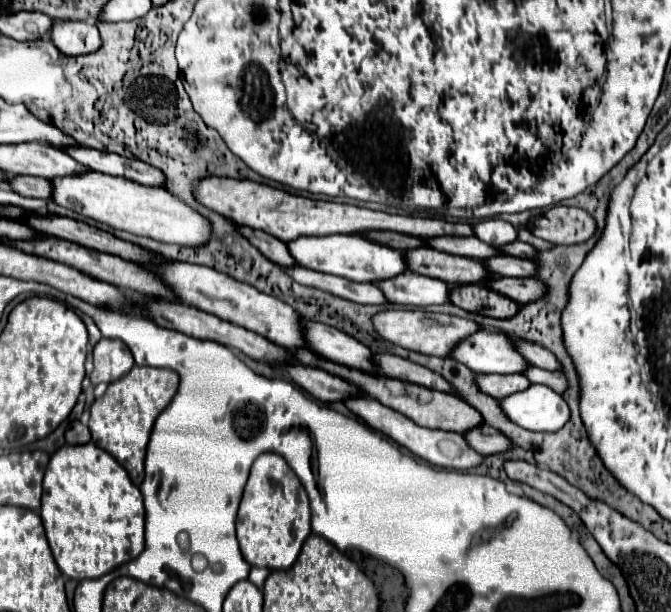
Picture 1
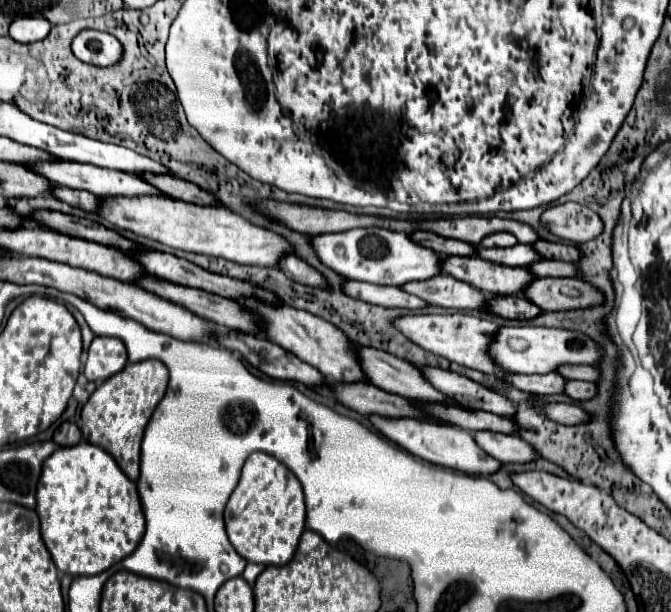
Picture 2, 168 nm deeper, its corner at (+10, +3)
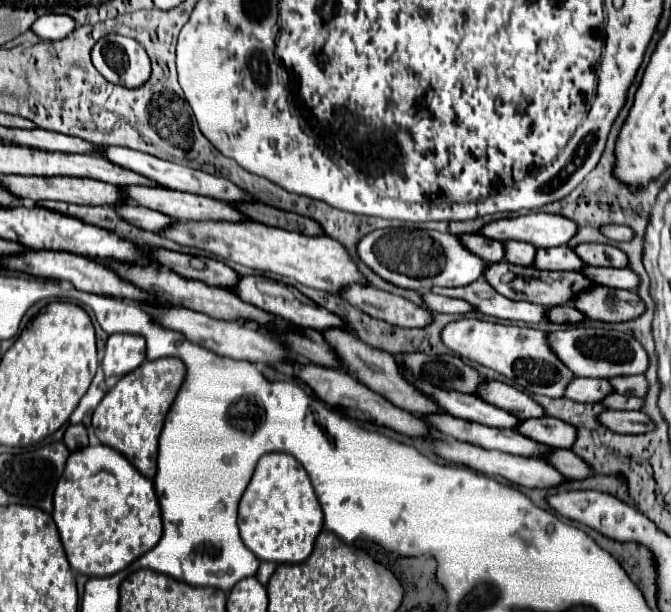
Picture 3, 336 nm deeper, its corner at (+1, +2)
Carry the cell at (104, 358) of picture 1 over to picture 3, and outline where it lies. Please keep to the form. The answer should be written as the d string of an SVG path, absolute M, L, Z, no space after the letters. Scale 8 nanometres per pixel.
M115 333L115 335L109 335L107 339L101 369L105 377L111 377L111 375L123 377L135 371L143 363L143 359L145 359L145 339L141 339L139 335Z

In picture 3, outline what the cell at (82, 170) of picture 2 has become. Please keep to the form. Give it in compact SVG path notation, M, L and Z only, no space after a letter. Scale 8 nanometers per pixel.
M125 185L121 187L127 201L135 201L137 205L161 211L173 219L229 219L241 221L241 213L237 213L225 201L217 201L213 197L181 193L165 187L149 187L149 185Z

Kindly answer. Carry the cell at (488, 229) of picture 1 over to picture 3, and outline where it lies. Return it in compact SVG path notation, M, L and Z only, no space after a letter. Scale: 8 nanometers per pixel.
M507 241L505 243L505 261L515 265L533 265L535 247L521 243L521 241Z

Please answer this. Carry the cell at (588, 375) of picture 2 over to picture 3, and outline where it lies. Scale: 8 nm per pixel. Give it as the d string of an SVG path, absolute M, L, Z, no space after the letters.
M623 375L623 377L611 377L611 387L621 395L633 395L643 397L647 393L647 381L643 375Z

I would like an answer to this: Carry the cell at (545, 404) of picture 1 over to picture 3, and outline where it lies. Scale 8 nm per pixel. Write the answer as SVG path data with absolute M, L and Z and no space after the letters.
M601 411L599 421L613 433L647 433L653 429L649 417L641 411Z

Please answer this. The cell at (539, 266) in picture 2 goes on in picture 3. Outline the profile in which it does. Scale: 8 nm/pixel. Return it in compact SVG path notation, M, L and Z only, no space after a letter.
M587 265L583 271L581 271L583 277L587 277L589 281L593 283L601 283L605 287L621 287L621 289L631 289L635 291L637 285L639 285L639 279L635 277L635 273L627 267L623 269L617 269L617 267L591 267Z

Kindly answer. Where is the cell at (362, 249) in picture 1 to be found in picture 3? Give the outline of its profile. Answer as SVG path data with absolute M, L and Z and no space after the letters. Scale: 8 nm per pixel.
M417 227L375 229L357 243L357 255L373 273L377 273L387 283L413 291L427 291L435 285L463 287L479 279L485 271L485 261L463 249L455 235Z

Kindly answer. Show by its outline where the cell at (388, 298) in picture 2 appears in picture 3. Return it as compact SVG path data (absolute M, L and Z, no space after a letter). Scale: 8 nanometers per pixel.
M423 291L421 299L423 299L423 305L433 313L469 313L469 311L473 311L473 307L467 301L441 297L431 291Z

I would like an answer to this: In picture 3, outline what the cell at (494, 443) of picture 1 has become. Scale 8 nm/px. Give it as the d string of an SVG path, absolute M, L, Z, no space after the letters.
M549 447L549 451L543 455L543 461L553 465L565 477L589 477L591 475L591 469L585 465L585 461L581 461L581 457L575 457L571 449Z

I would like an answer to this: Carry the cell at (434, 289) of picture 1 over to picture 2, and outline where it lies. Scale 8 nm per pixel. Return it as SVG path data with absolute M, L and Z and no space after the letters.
M448 274L424 282L408 282L402 288L422 300L428 300L434 306L444 306L444 308L488 310L488 302L490 302L488 294Z

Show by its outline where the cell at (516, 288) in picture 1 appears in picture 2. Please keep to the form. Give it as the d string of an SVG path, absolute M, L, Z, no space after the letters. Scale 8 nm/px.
M536 278L526 298L544 312L566 312L604 304L604 296L592 284L576 278Z

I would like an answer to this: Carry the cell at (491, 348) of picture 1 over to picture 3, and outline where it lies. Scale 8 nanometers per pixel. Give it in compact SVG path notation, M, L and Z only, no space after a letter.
M571 327L565 331L547 333L547 343L557 359L575 377L617 377L617 375L641 375L647 369L645 349L627 333L593 329L593 327Z

